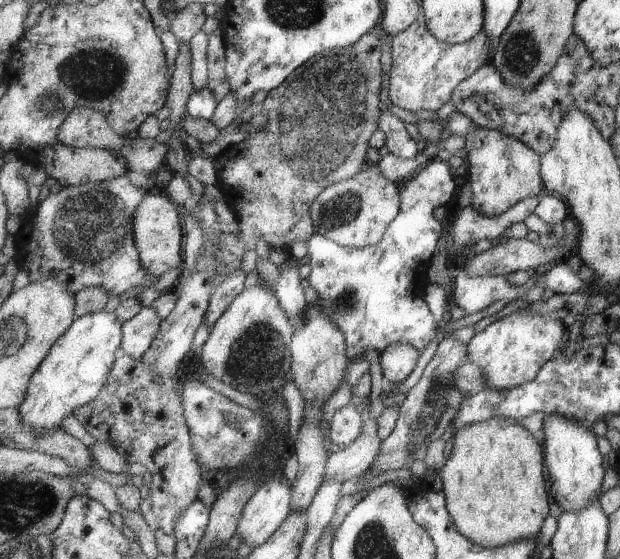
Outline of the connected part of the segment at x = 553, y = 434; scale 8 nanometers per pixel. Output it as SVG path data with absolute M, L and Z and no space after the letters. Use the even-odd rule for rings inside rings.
M547 415L544 418L544 439L546 457L545 466L550 474L551 495L561 512L581 511L597 501L603 490L603 454L597 441L597 435L579 420L571 421L569 417Z

